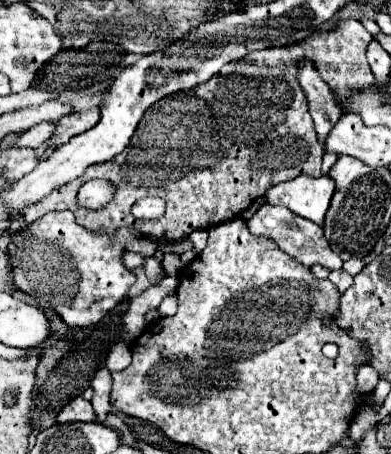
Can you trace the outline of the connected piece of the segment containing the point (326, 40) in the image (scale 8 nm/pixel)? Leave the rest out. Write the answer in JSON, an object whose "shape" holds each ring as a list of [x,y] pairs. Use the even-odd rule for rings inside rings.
{"shape":[[[346,19],[320,37],[296,45],[257,50],[246,56],[245,61],[226,63],[220,73],[196,89],[192,87],[156,101],[144,113],[132,143],[120,155],[88,167],[82,177],[28,205],[24,211],[26,225],[48,211],[70,209],[76,215],[76,223],[90,231],[110,233],[118,227],[136,227],[158,241],[180,241],[196,229],[210,229],[238,217],[256,197],[266,195],[270,187],[282,181],[296,179],[302,173],[320,177],[324,149],[292,66],[302,57],[312,59],[320,77],[339,99],[344,99],[354,89],[374,85],[374,75],[366,61],[370,41],[372,35],[360,21]],[[96,177],[110,179],[118,187],[114,201],[100,211],[84,209],[76,203],[80,185]],[[148,195],[166,201],[166,213],[158,221],[140,221],[130,213],[134,201]]]}

